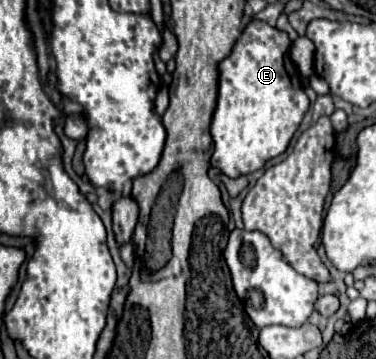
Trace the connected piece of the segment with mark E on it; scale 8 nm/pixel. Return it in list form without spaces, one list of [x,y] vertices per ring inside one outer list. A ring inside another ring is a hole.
[[[253,19],[237,39],[233,53],[219,65],[219,97],[211,123],[211,165],[227,177],[253,173],[265,161],[281,155],[309,109],[309,97],[303,91],[289,49],[287,33]]]

